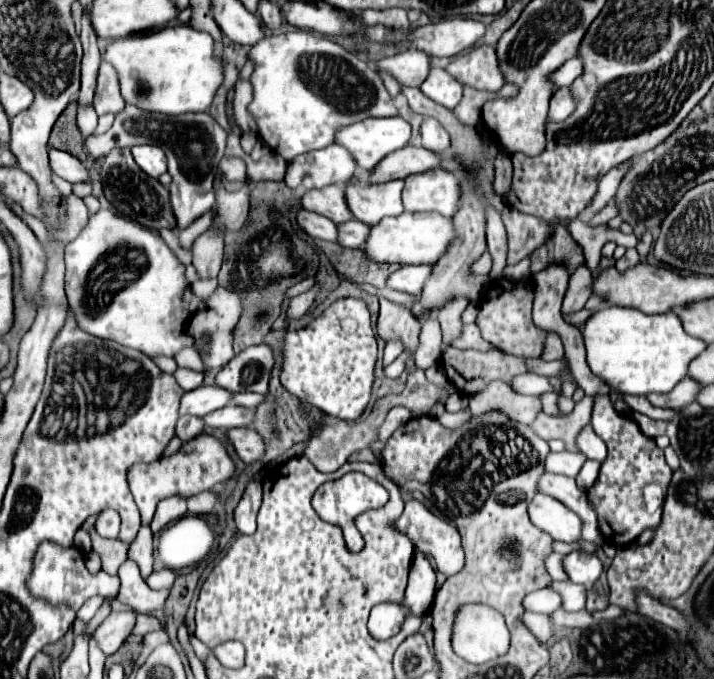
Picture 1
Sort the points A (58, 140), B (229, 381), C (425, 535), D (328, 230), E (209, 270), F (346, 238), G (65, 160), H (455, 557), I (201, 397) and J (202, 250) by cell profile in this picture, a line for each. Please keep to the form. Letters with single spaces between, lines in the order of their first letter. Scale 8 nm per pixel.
A
B
C H
D
E J
F
G
I

